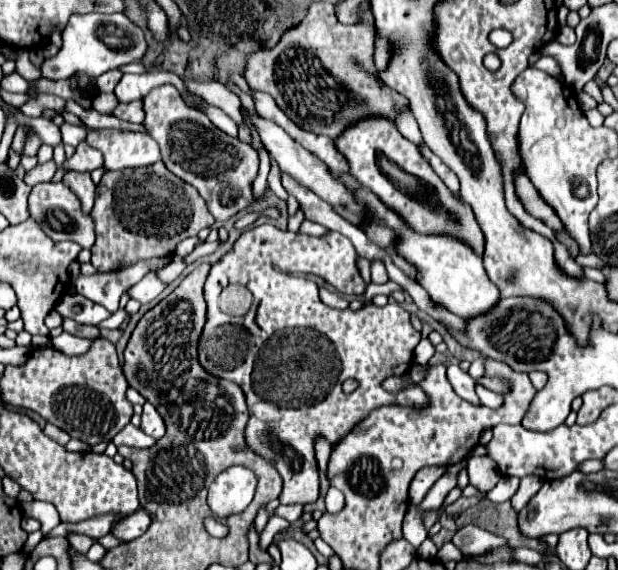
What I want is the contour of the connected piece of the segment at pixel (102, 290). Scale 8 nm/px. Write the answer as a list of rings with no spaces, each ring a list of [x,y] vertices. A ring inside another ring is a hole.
[[[147,259],[125,269],[95,275],[79,275],[79,279],[75,281],[75,289],[77,293],[83,293],[87,299],[115,313],[119,309],[121,295],[137,281],[141,281],[143,275],[147,275],[149,271],[159,271],[161,267],[165,267],[165,263],[165,259]]]

